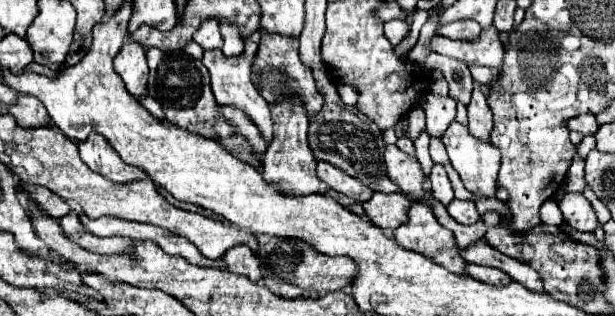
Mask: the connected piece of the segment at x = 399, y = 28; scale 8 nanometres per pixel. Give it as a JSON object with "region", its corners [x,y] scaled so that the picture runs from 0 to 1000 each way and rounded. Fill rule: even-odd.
{"region":[[[639,60],[639,66],[626,73],[626,117],[636,130],[639,149],[646,149],[665,111],[665,98],[668,98],[668,85],[665,85],[662,66]]]}

